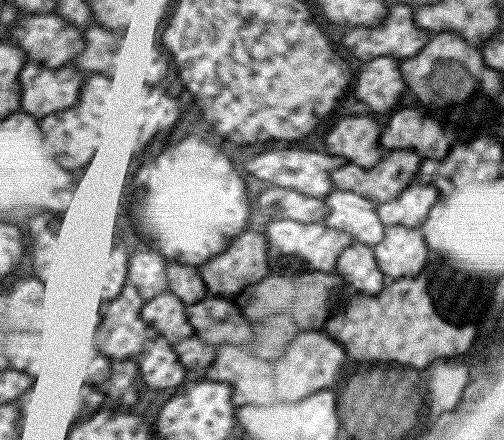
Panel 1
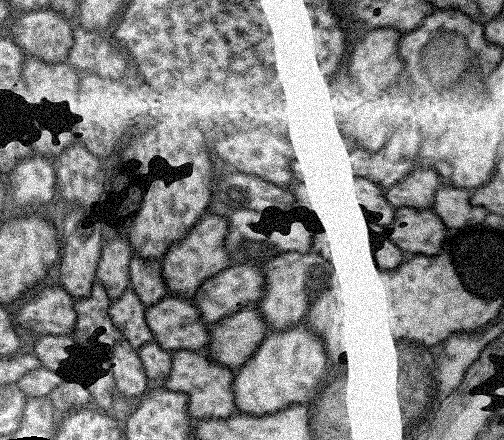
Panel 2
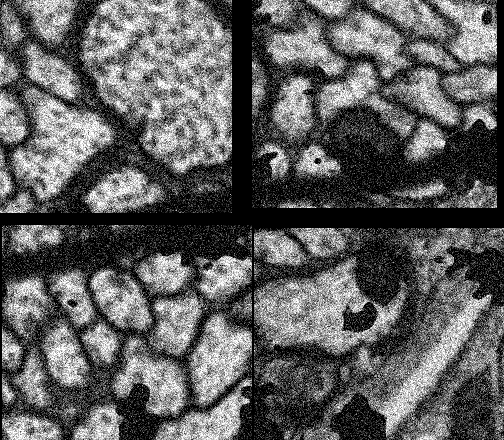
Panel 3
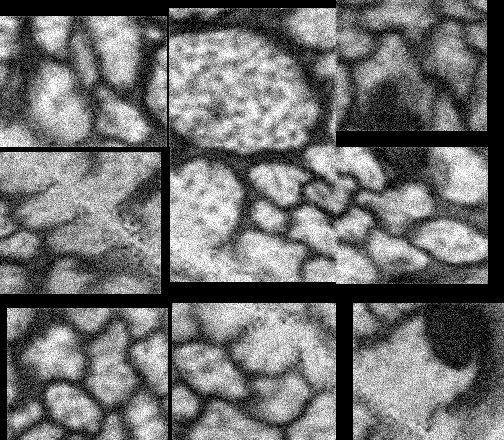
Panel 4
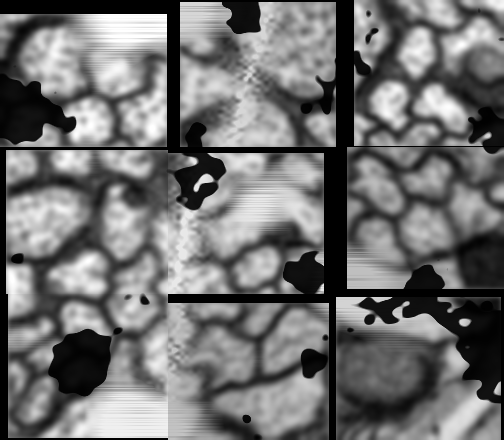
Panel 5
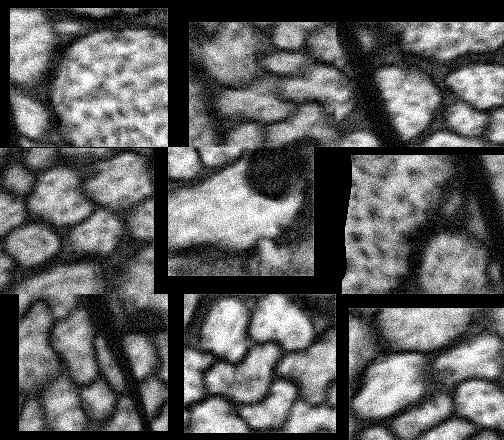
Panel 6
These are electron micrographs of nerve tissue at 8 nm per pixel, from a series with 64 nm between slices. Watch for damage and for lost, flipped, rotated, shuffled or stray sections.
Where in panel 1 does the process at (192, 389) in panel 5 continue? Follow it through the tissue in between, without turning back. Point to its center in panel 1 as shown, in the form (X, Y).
(200, 417)

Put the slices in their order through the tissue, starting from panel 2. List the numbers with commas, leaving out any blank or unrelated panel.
2, 1, 5, 4, 6, 3

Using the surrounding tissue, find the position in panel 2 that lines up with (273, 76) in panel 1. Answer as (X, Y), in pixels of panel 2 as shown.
(227, 57)

